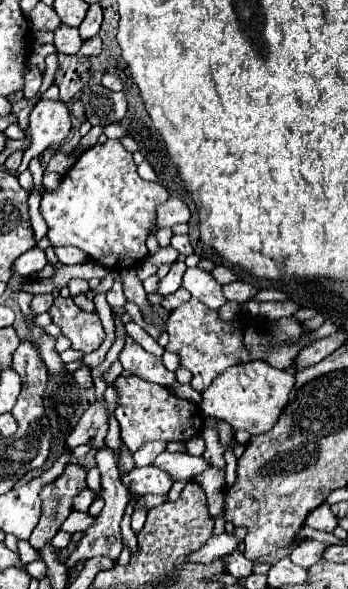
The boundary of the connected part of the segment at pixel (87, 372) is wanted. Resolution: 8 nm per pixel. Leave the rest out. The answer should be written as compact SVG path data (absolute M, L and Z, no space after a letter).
M82 366L74 372L74 380L80 388L90 388L92 386L92 370L88 366Z

